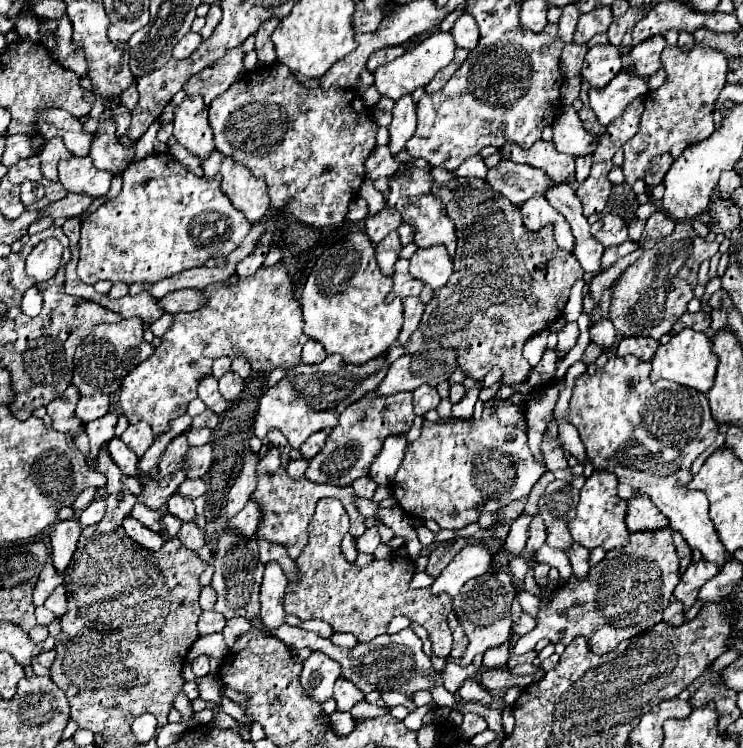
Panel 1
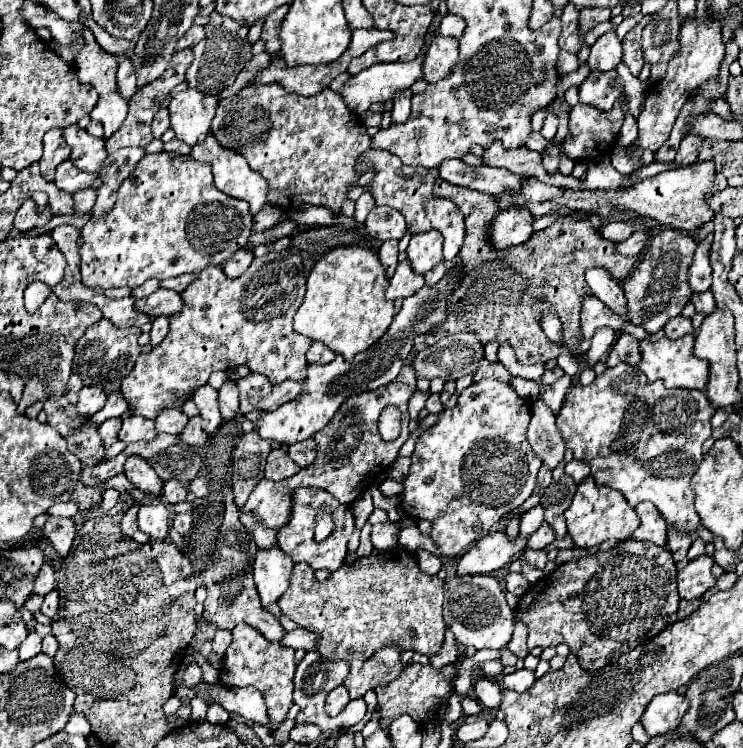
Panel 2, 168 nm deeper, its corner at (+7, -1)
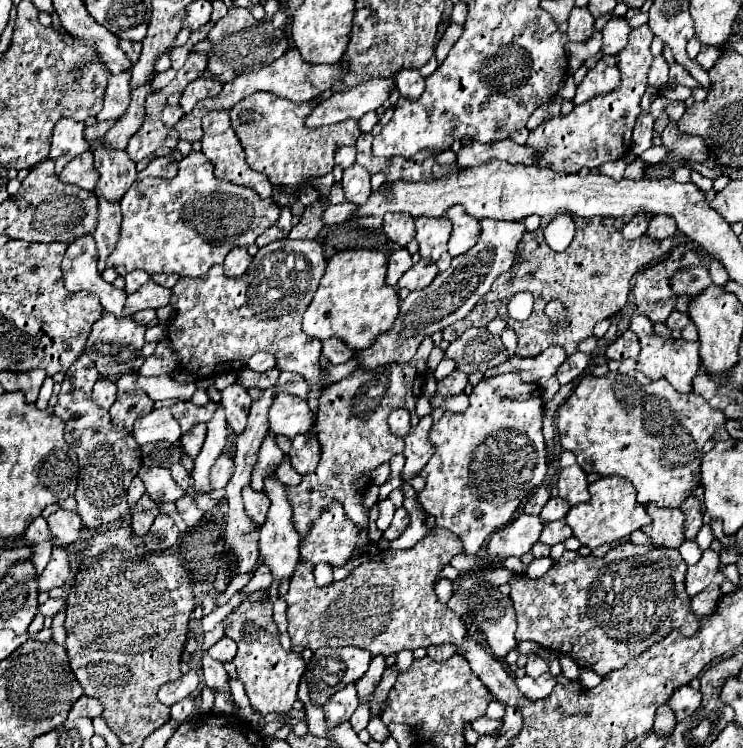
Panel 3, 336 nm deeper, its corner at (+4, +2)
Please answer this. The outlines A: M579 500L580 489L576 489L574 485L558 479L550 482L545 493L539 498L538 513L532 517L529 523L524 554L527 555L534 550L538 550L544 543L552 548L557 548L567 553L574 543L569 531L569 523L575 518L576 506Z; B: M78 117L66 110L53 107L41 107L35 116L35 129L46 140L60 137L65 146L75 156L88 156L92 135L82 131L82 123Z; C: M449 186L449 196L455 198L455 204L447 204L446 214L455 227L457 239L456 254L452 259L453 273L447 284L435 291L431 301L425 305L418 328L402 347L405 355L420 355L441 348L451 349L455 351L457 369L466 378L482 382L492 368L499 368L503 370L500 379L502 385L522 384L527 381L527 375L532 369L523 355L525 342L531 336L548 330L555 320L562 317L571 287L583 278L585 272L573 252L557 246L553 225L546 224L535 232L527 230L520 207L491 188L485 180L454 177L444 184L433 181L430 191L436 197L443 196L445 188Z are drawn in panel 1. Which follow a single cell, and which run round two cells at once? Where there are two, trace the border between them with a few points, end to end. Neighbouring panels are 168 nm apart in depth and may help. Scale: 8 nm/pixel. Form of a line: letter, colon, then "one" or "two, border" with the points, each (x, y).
A: two, border (538, 512), (545, 526), (545, 542)
B: one
C: one

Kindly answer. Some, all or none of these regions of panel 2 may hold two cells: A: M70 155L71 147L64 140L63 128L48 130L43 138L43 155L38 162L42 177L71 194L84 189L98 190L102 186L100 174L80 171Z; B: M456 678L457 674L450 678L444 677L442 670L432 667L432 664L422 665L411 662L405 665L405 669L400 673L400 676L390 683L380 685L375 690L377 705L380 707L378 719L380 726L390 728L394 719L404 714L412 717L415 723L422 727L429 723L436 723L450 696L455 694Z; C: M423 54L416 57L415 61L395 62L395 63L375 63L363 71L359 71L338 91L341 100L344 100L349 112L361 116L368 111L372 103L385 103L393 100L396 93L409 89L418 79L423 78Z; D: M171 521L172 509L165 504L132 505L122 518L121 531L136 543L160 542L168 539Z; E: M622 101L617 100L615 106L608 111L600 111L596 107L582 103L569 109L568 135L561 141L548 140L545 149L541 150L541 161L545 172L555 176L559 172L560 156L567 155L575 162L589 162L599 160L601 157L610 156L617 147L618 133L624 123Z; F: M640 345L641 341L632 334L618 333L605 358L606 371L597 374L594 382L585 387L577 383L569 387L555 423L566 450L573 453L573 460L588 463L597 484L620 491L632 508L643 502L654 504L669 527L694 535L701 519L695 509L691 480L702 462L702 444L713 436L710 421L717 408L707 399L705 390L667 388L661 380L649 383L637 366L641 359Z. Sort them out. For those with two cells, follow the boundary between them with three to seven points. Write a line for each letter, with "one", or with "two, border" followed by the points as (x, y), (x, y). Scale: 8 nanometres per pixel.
A: two, border (69, 158), (66, 158), (55, 169), (53, 182)
B: one
C: one
D: two, border (139, 506), (136, 516), (138, 527), (151, 540)
E: one
F: two, border (636, 366), (623, 361), (607, 367)

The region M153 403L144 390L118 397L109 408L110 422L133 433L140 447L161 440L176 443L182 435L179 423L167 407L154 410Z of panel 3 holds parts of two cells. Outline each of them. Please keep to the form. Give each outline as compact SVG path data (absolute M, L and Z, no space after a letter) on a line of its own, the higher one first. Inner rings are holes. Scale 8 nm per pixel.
M144 390L118 397L109 408L110 422L132 433L136 420L154 410L153 403Z
M167 407L148 412L136 420L132 433L140 447L161 440L176 443L182 435L179 423Z

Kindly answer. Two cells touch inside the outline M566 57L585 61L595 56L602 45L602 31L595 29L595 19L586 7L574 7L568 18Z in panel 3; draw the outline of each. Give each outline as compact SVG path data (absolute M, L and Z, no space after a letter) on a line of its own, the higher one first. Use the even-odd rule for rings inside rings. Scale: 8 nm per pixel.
M574 7L571 9L568 18L567 37L568 41L580 43L588 40L595 29L595 19L586 7Z
M595 30L591 38L580 43L568 41L565 46L566 57L576 58L579 61L585 61L591 56L595 56L602 45L602 31Z

